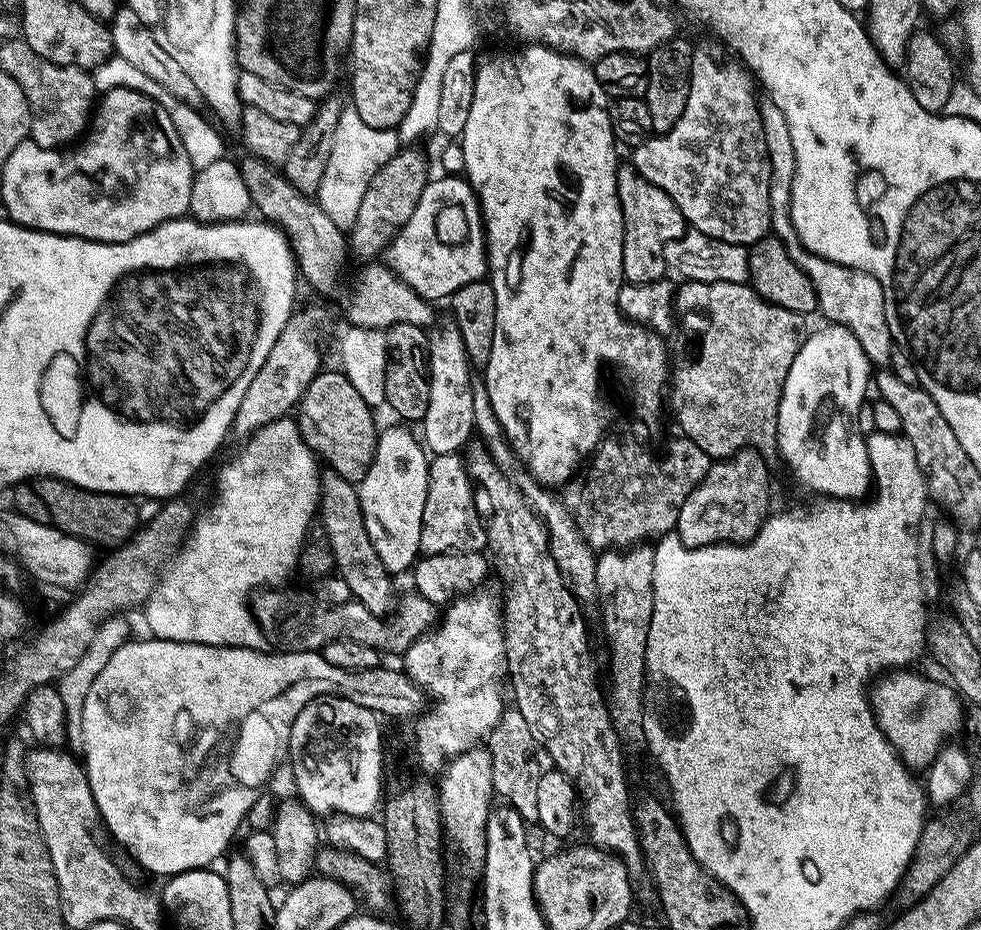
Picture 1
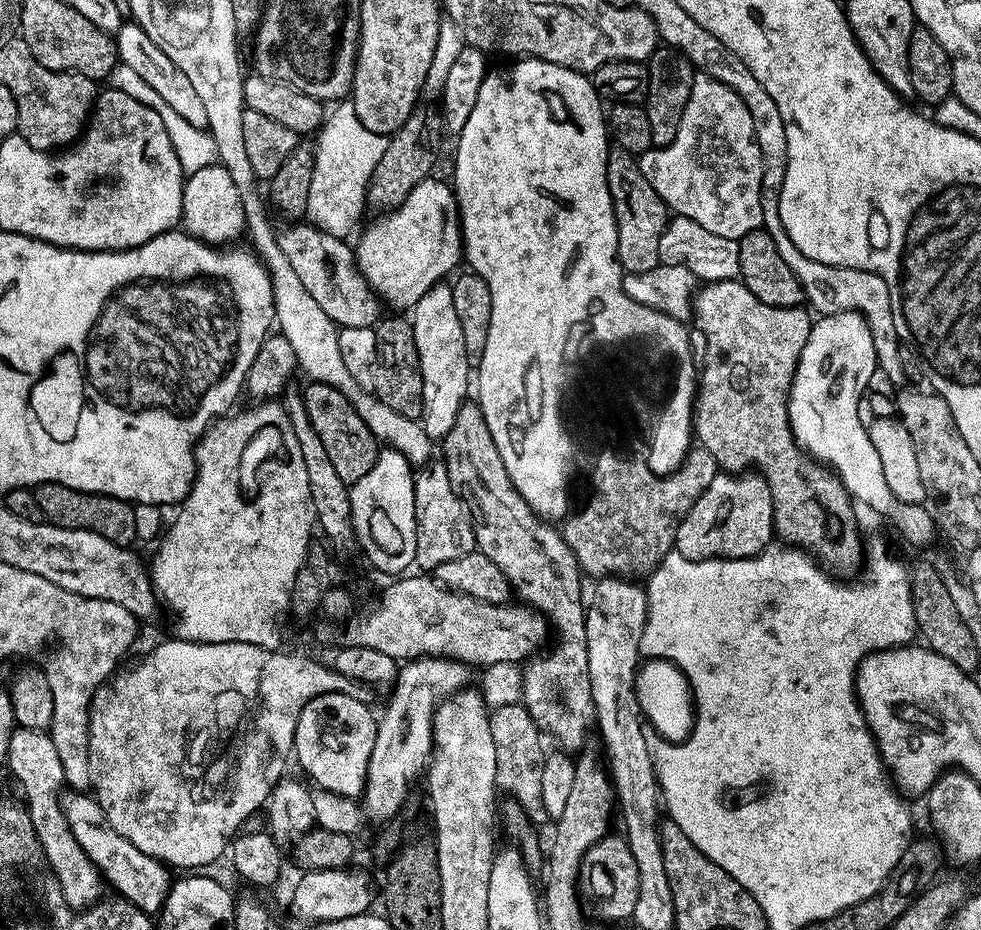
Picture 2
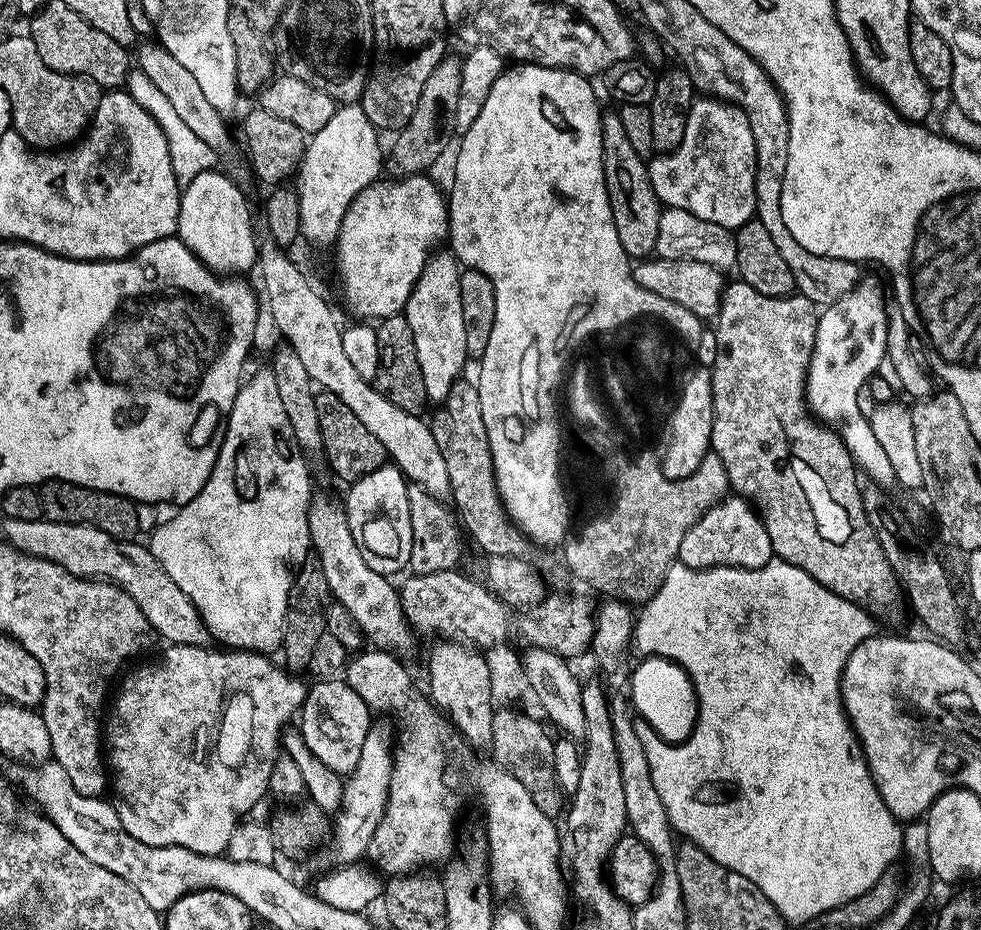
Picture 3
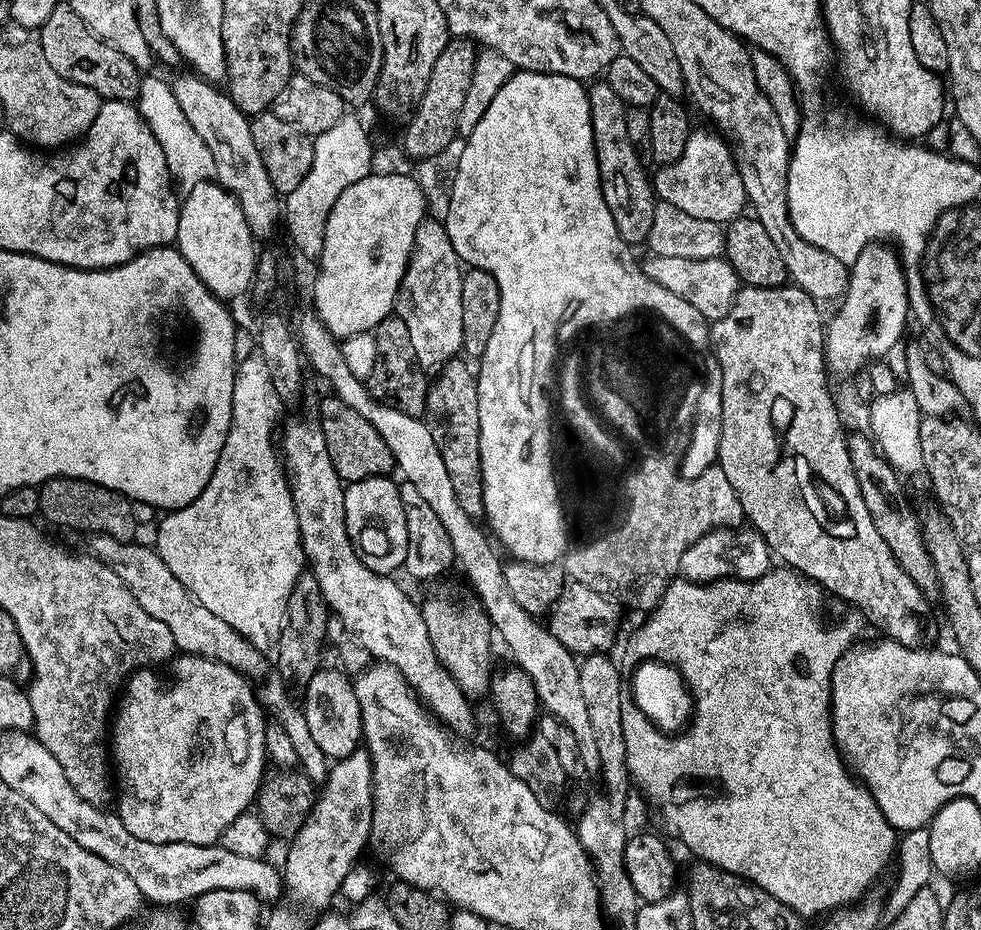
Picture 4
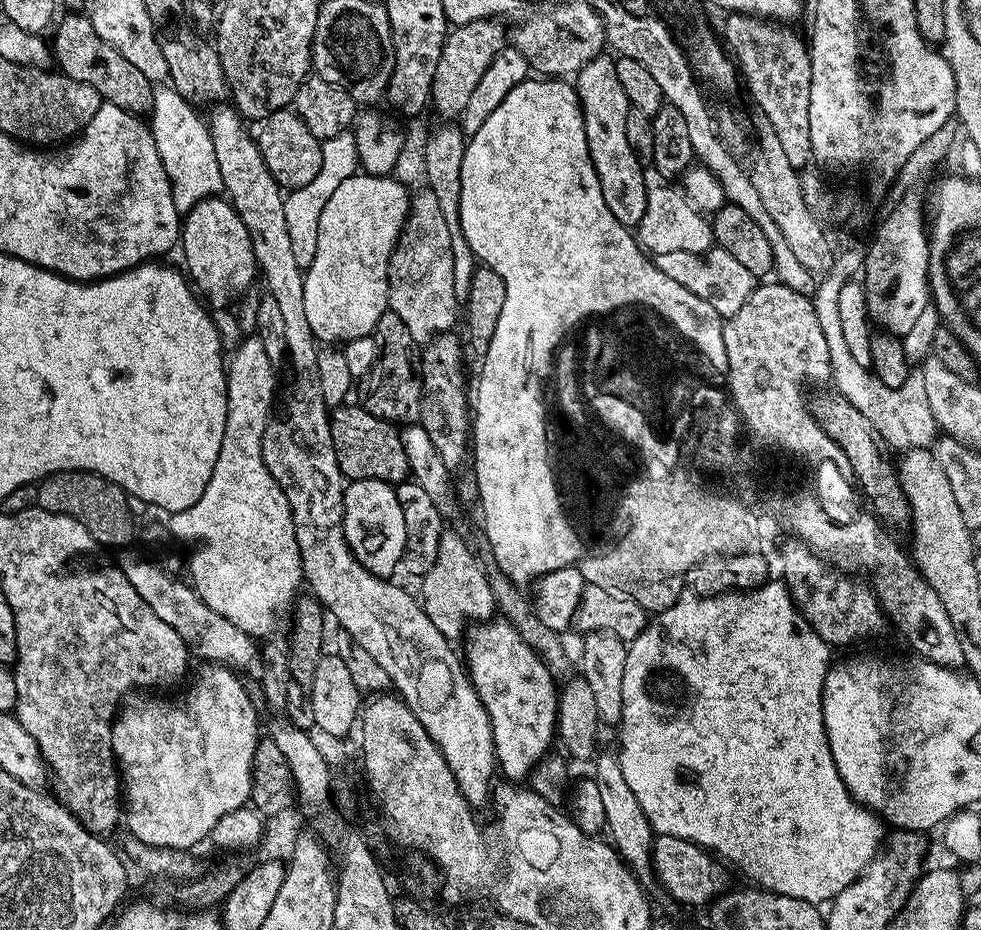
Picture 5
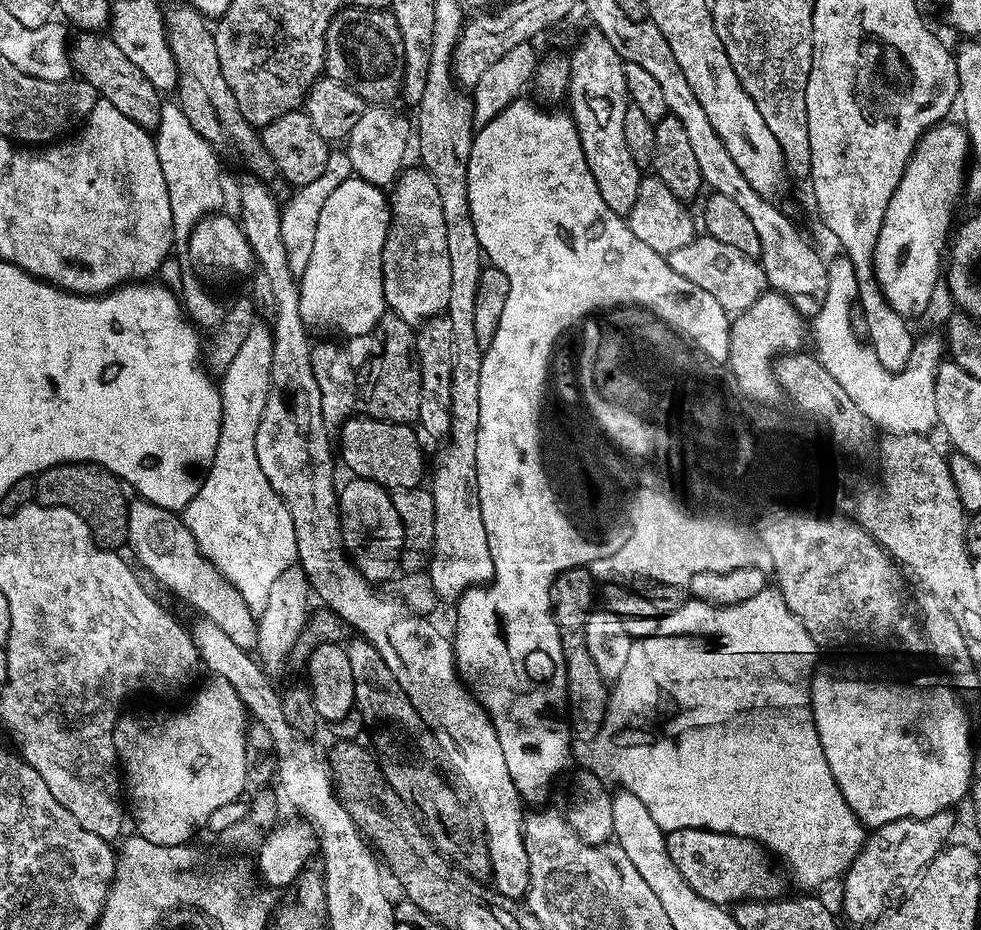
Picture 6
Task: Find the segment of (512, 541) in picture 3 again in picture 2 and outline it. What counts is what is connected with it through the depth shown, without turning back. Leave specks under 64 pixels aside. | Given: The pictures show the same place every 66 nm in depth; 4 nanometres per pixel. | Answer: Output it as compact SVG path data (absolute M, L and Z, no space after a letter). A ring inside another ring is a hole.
M465 402L458 410L458 418L454 422L454 430L446 434L442 441L444 456L442 463L448 468L450 482L460 497L468 504L474 526L474 538L477 549L488 555L502 574L507 576L511 587L525 599L536 611L545 615L553 631L558 632L556 648L552 652L541 651L529 657L523 665L522 703L530 714L535 726L542 734L554 736L566 752L579 751L585 745L588 728L592 728L596 707L590 687L589 650L586 648L585 618L587 616L586 598L582 596L580 579L582 573L576 563L574 554L568 548L563 535L556 532L551 523L540 519L536 511L526 503L522 494L506 474L506 466L502 462L502 454L498 454L498 446L494 446L494 438L490 434L490 426L486 426L479 403Z

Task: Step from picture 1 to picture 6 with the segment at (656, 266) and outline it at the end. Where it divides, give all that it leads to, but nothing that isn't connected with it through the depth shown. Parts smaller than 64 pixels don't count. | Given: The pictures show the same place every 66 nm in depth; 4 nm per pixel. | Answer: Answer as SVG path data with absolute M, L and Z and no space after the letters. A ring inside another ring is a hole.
M589 27L587 31L580 45L570 54L572 69L566 100L572 103L570 115L576 123L590 174L594 174L594 182L598 182L598 194L602 194L602 202L606 202L614 214L627 217L638 202L642 169L630 155L630 149L626 147L626 134L622 131L630 103L624 73L626 61L620 57L618 50L614 50L614 46L610 46L610 42L606 42L598 29Z

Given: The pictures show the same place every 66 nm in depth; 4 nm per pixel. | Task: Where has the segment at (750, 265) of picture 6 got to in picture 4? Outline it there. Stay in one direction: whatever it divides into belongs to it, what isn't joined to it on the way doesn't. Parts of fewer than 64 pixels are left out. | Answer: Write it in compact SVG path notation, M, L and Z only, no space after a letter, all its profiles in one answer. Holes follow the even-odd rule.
M645 255L642 260L644 272L666 290L678 294L678 298L686 298L694 310L698 310L709 322L721 320L732 309L742 287L742 281L734 266L727 258L666 258L665 256Z

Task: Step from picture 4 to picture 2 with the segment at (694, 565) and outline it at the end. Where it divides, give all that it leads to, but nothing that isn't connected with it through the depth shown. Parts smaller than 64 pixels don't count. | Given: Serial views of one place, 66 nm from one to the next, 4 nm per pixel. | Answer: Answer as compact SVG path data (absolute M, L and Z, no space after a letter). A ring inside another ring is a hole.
M718 474L684 515L676 531L675 551L687 560L741 560L763 552L774 540L774 506L770 486L759 474Z

